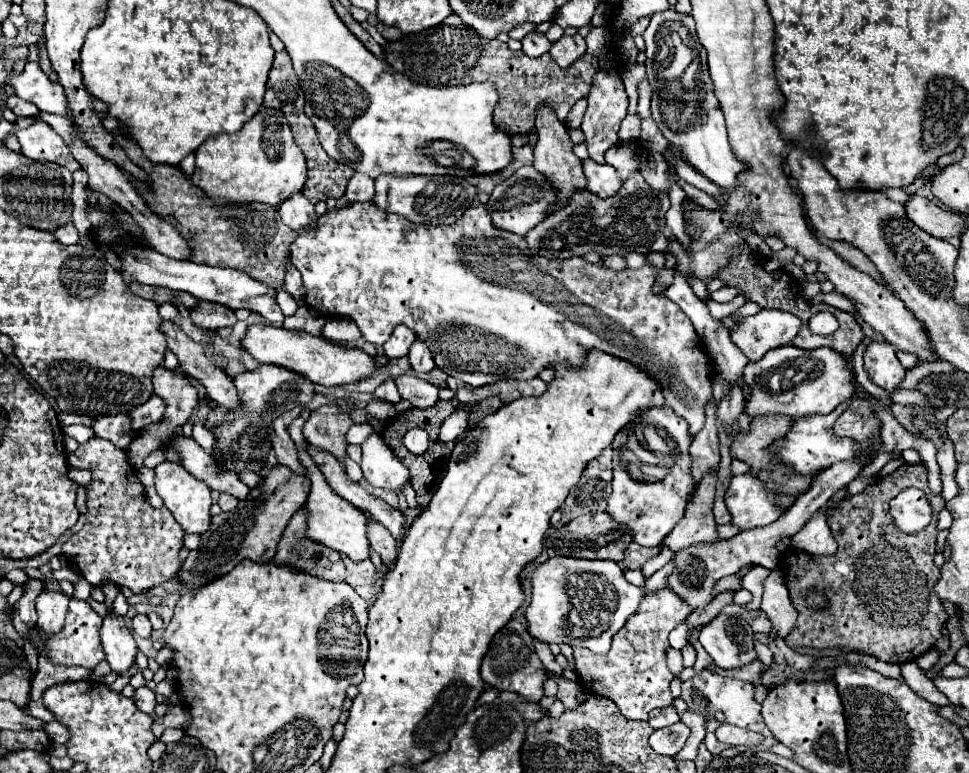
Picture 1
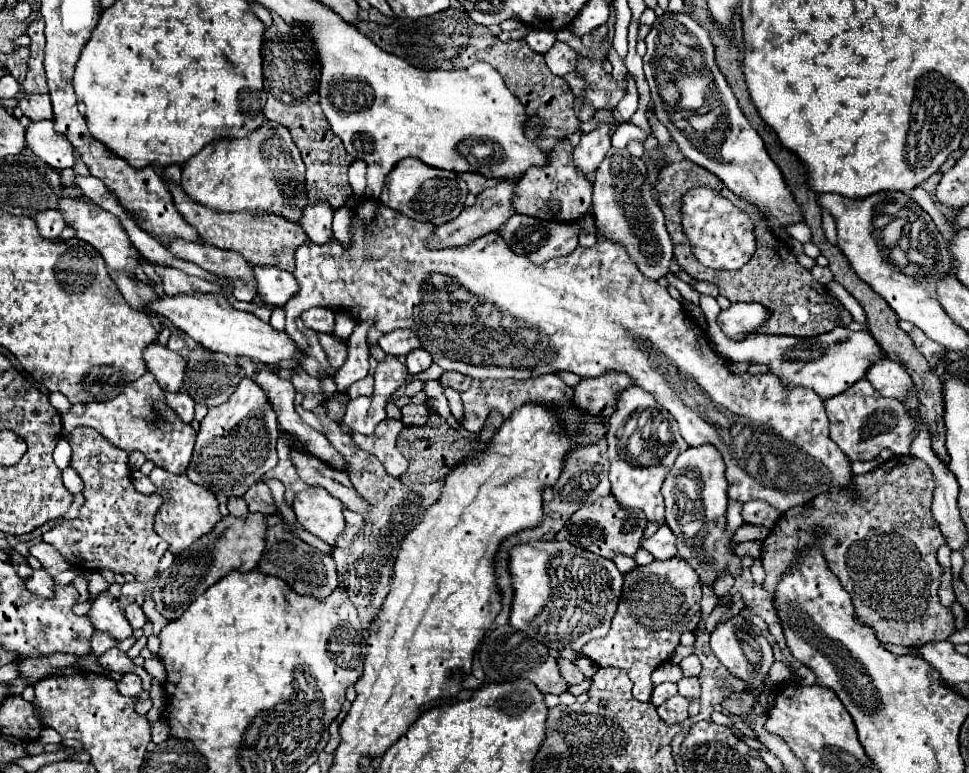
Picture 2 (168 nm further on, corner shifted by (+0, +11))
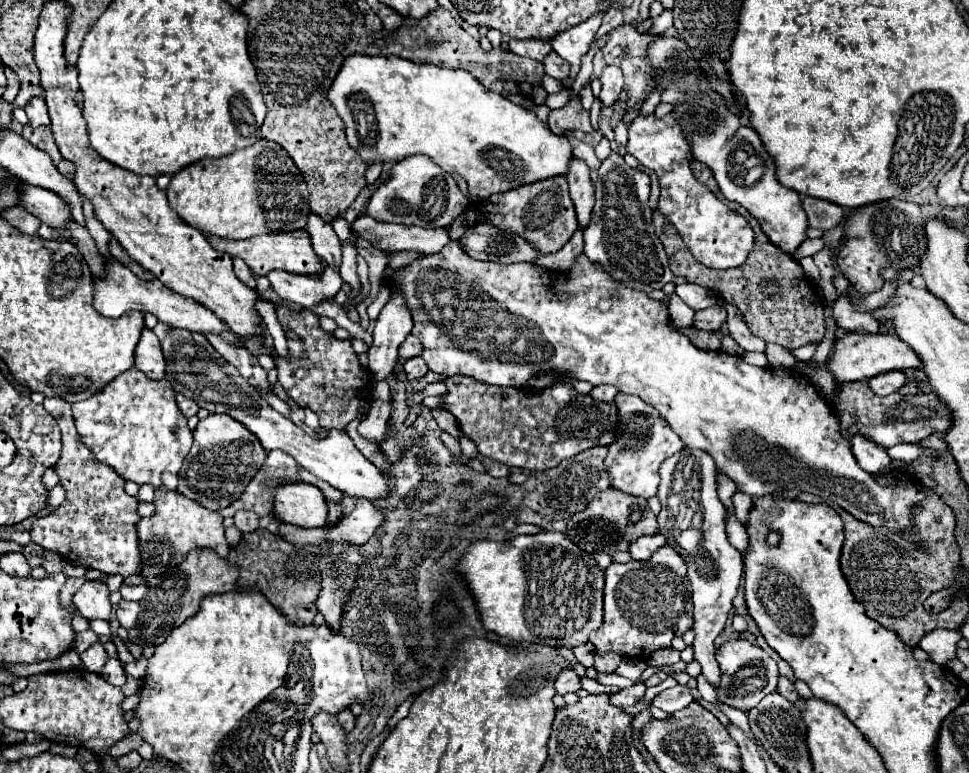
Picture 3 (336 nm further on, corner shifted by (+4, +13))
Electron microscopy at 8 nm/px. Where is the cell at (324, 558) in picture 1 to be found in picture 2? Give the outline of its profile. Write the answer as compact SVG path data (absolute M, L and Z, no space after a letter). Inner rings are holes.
M282 524L268 528L264 540L266 550L258 562L258 572L284 580L300 596L314 596L318 600L326 600L334 592L334 588L338 586L338 576L336 576L336 562L332 556L322 554L310 544L302 542L300 538L288 534L282 528Z

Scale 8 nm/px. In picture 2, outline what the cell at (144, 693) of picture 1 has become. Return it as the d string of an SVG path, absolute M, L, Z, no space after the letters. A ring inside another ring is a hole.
M132 672L124 674L120 680L118 680L118 690L124 694L124 696L138 696L142 692L142 684L140 684L140 678Z

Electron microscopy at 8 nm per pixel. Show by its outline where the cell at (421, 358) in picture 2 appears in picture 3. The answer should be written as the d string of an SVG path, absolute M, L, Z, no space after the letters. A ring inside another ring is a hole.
M414 356L404 362L404 372L408 380L414 380L414 378L422 378L428 372L428 366L420 356Z

